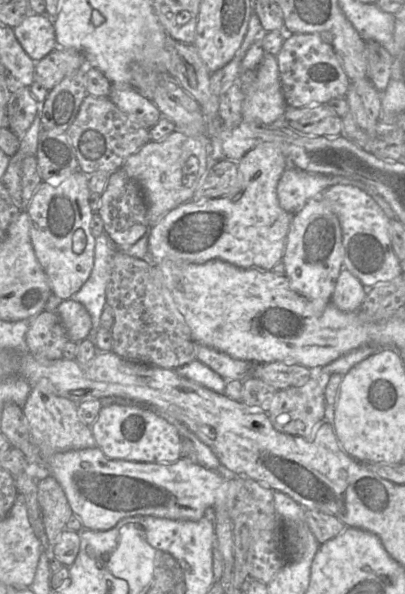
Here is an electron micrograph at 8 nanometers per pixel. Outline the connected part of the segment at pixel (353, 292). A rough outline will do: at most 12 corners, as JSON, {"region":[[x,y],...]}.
{"region":[[342,269],[330,302],[356,312],[366,297],[364,285]]}

